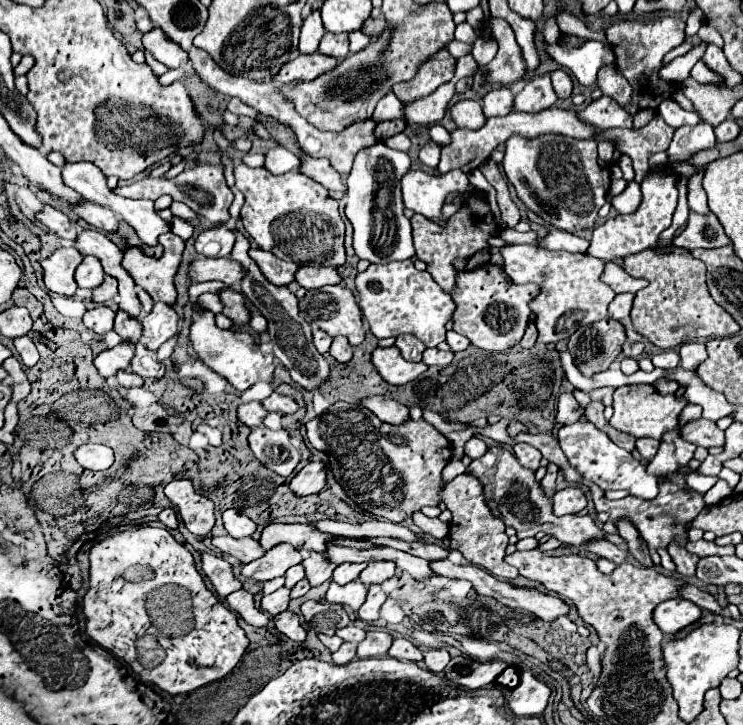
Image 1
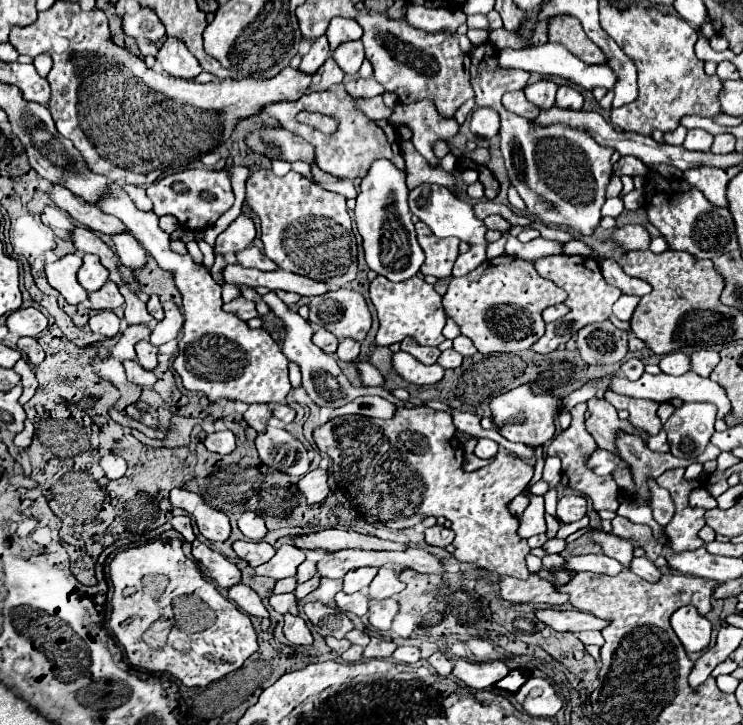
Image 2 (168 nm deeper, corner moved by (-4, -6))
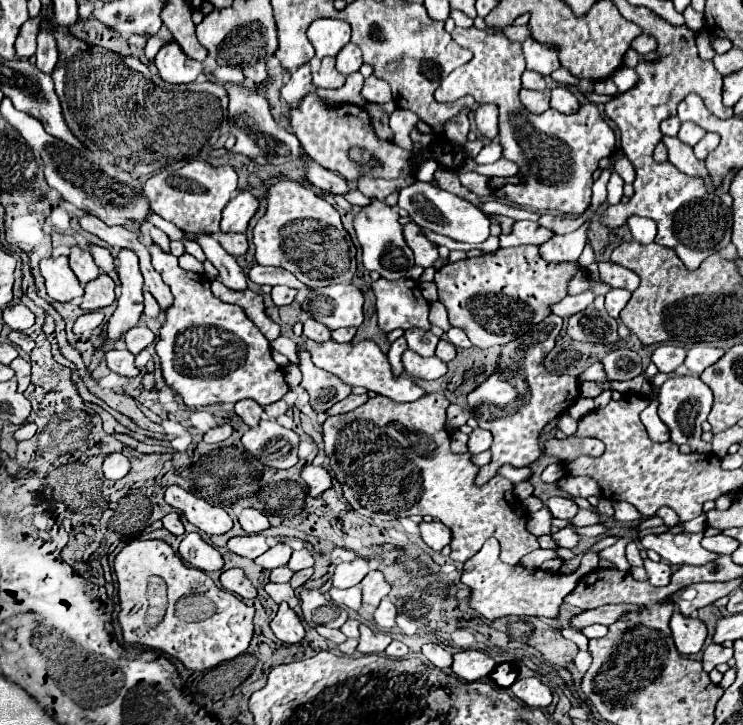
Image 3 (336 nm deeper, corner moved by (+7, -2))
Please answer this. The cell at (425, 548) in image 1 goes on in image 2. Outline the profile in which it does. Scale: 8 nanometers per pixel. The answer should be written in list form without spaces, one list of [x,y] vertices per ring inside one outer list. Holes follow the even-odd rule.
[[[325,529],[311,535],[299,535],[293,537],[293,545],[299,549],[385,549],[385,551],[401,551],[405,549],[403,543],[385,541],[373,535],[363,535],[355,531],[343,531],[343,529]]]

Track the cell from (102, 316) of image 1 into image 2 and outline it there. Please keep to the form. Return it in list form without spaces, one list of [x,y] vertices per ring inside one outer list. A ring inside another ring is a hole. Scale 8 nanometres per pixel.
[[[101,311],[89,319],[89,327],[93,333],[115,337],[119,333],[119,317],[113,311]]]

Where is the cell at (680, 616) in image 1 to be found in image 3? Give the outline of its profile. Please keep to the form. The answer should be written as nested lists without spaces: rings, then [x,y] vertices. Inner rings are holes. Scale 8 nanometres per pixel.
[[[676,611],[672,613],[670,629],[672,629],[676,649],[682,655],[698,653],[702,649],[702,645],[704,645],[706,635],[708,635],[704,621],[696,619],[696,617],[684,617],[684,615],[676,613]]]

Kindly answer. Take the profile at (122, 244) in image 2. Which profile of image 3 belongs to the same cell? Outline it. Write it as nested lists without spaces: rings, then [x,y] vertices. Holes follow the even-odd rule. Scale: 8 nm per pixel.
[[[130,249],[118,251],[118,275],[122,281],[122,291],[118,297],[118,307],[108,321],[106,333],[108,341],[118,341],[122,335],[138,325],[142,315],[142,273],[138,267],[138,257]]]

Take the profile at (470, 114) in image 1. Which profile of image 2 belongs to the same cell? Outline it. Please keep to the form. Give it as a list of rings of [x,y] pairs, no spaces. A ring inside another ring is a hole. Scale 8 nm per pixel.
[[[479,107],[473,111],[473,117],[471,117],[471,131],[479,137],[485,137],[485,139],[491,139],[499,133],[499,127],[501,127],[501,119],[499,119],[499,113],[495,109],[489,109],[489,107]]]

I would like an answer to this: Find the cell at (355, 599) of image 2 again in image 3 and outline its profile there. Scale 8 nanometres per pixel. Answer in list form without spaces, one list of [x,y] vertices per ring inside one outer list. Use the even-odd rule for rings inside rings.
[[[356,585],[356,587],[350,587],[350,589],[336,589],[336,587],[332,587],[330,589],[330,597],[332,597],[332,601],[334,601],[334,605],[338,605],[338,607],[350,607],[350,609],[354,609],[354,611],[358,611],[360,609],[360,599],[362,599],[362,595],[360,595],[360,587]]]

